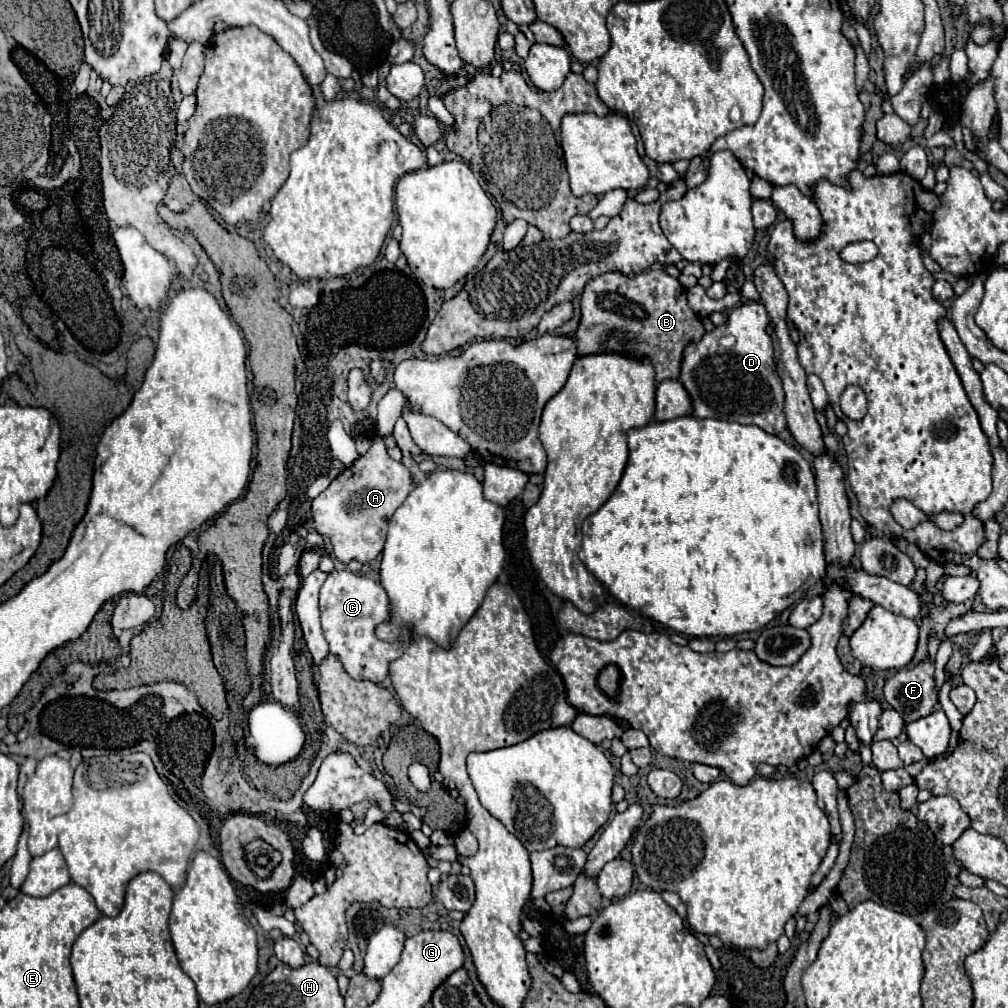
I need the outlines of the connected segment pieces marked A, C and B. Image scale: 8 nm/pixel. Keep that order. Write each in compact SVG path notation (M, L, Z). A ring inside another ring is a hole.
M376 437L370 451L332 479L330 487L312 501L314 527L322 537L330 539L340 563L348 563L352 559L368 563L382 551L388 521L414 487L414 477L408 467L390 459L384 441Z
M348 569L332 571L320 591L320 611L322 611L322 629L330 645L330 651L340 657L344 669L354 679L368 679L380 683L388 675L388 663L398 659L404 653L404 643L384 643L374 635L378 623L386 621L388 595L384 587L364 575L356 575Z
M608 271L602 273L590 283L586 283L582 297L580 297L580 323L576 329L576 345L578 345L578 357L582 355L600 355L600 353L620 353L630 359L650 359L654 371L656 371L656 383L662 383L666 379L678 379L680 375L680 363L682 363L682 351L690 341L698 341L704 335L704 327L696 313L688 307L686 301L686 289L678 283L678 279L670 277L664 271L644 271L640 275L628 277L620 271Z

